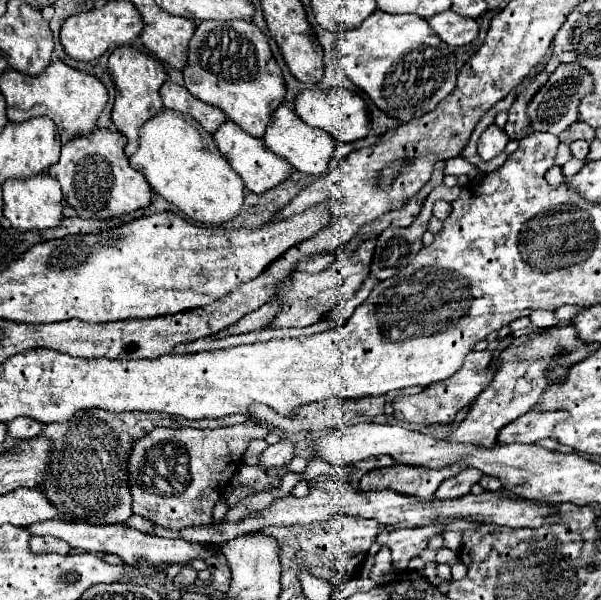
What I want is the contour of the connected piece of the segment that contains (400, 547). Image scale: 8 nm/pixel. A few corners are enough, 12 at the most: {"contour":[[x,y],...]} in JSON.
{"contour":[[442,527],[380,529],[374,543],[388,547],[392,567],[406,569]]}

